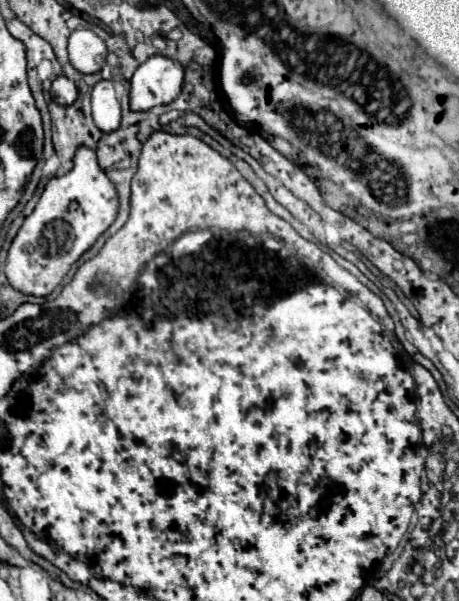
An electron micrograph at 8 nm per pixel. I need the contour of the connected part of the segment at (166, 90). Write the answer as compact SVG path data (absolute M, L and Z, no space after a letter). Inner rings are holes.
M152 56L138 66L130 86L130 108L152 110L166 106L178 98L182 90L184 70L166 56Z

